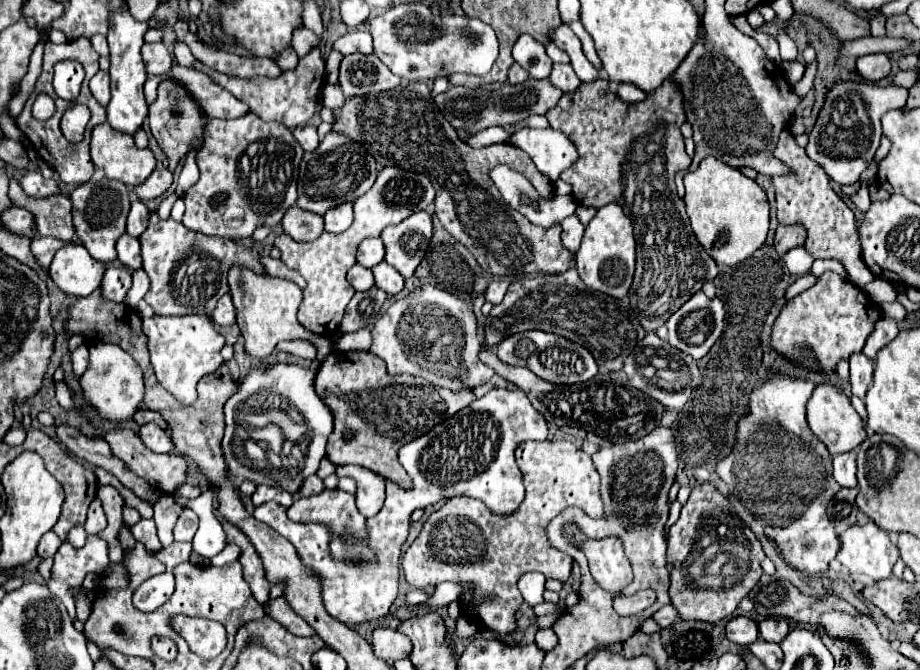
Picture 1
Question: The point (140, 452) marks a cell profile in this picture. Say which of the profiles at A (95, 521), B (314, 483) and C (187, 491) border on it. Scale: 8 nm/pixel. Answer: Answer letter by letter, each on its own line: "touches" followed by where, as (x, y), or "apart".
A: apart
B: apart
C: touches (176, 487)

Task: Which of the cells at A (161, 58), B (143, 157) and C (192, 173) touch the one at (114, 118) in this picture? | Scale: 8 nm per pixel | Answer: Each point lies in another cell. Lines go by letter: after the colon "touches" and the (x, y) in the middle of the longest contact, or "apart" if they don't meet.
A: touches (142, 60)
B: touches (118, 129)
C: apart

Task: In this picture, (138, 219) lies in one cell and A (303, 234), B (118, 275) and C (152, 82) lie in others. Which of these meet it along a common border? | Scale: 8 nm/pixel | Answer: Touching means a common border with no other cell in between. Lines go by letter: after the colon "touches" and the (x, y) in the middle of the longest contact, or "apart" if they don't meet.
A: apart
B: apart
C: apart

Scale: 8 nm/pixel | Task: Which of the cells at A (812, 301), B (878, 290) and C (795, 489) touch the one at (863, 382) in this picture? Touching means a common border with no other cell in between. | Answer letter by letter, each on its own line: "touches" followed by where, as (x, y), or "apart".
A: touches (853, 353)
B: apart
C: apart

